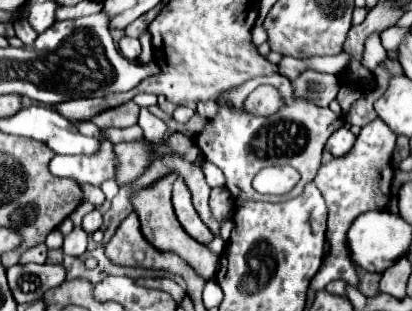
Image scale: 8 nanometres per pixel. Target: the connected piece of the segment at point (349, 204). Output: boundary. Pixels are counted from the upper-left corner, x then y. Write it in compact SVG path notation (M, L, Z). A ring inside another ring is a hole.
M374 119L360 131L350 153L346 153L344 157L336 157L332 163L320 167L320 171L314 179L314 185L320 189L320 193L326 199L326 205L328 205L326 237L332 247L332 255L328 257L328 261L320 267L320 271L312 279L314 291L324 289L330 281L336 281L336 279L342 279L342 281L358 287L358 275L356 275L354 263L350 261L348 249L346 249L346 231L358 215L362 215L370 209L378 209L378 211L386 209L388 199L390 199L392 175L394 175L394 169L390 165L394 145L396 145L396 133L382 119Z

